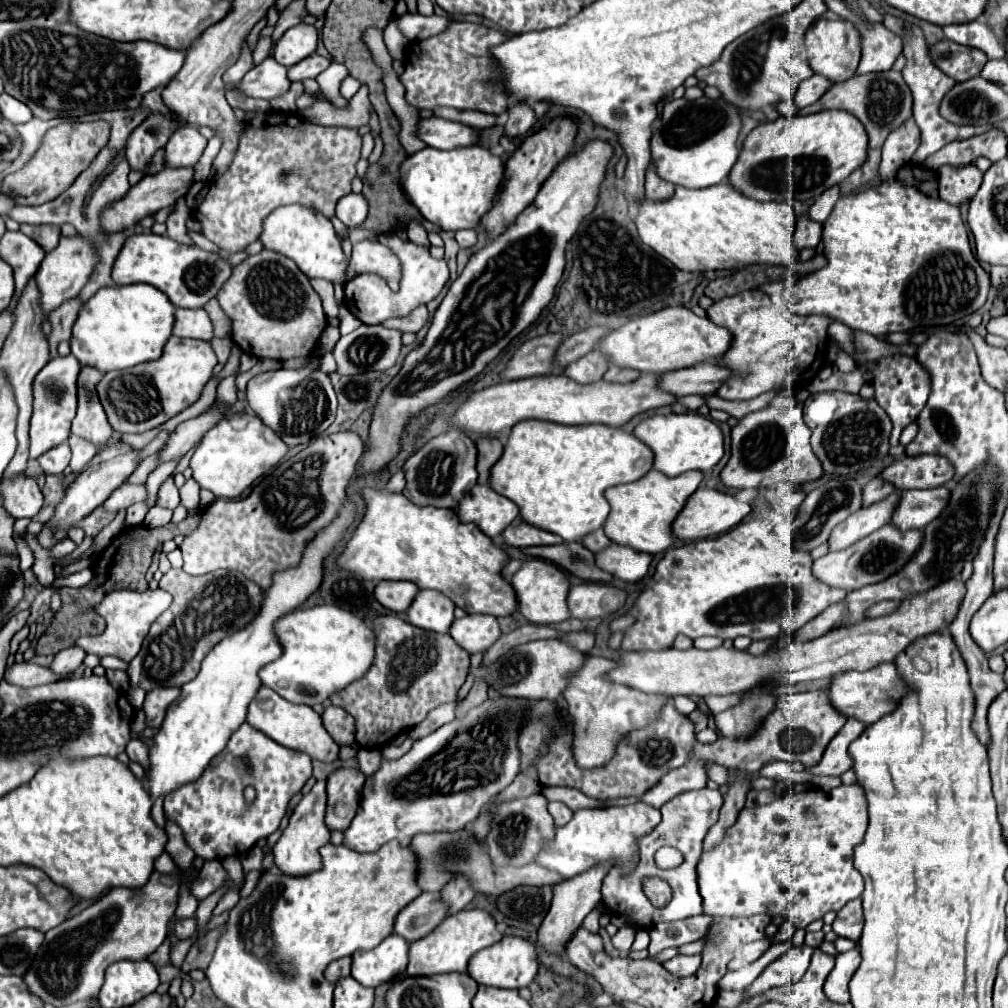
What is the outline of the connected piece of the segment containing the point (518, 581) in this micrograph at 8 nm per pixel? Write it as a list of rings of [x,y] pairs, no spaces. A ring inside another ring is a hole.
[[[528,559],[522,563],[522,567],[512,575],[510,579],[514,593],[516,593],[516,601],[518,601],[518,611],[524,615],[524,619],[528,619],[530,623],[536,625],[550,625],[550,623],[560,623],[564,619],[570,617],[568,607],[566,607],[566,593],[568,593],[568,579],[564,577],[564,573],[542,559]]]

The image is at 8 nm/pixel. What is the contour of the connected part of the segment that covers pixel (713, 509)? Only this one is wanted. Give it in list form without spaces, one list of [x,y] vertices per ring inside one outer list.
[[[698,487],[690,499],[686,501],[684,509],[680,511],[680,515],[676,517],[676,523],[672,525],[674,533],[680,539],[706,539],[706,537],[714,537],[720,533],[726,533],[728,529],[732,529],[734,525],[738,525],[746,515],[750,513],[750,505],[744,501],[738,501],[736,497],[716,491],[716,489],[708,489],[708,487]]]

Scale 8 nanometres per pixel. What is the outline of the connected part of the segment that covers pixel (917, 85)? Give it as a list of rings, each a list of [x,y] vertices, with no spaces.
[[[906,23],[906,35],[904,35],[904,51],[902,55],[906,57],[906,67],[902,69],[902,77],[906,81],[906,85],[910,87],[912,91],[912,97],[914,97],[914,119],[922,131],[922,143],[918,147],[918,151],[914,153],[912,161],[914,163],[922,163],[928,155],[936,153],[938,149],[942,149],[944,145],[952,143],[952,141],[962,141],[962,139],[968,139],[968,137],[974,137],[990,127],[970,127],[970,125],[952,125],[948,123],[946,119],[940,117],[938,113],[938,105],[944,97],[944,93],[956,83],[954,79],[950,79],[948,75],[944,75],[934,63],[932,59],[928,59],[928,45],[926,45],[926,39],[924,39],[924,33],[918,25],[914,23]]]

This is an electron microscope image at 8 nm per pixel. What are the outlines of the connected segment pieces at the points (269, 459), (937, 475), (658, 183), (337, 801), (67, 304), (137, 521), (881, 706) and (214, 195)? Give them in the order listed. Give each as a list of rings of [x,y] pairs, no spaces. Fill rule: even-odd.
[[[228,415],[220,419],[196,445],[196,451],[190,459],[190,469],[194,471],[194,481],[212,491],[216,497],[236,499],[240,497],[258,477],[270,471],[286,455],[288,445],[266,427],[256,415]]]
[[[942,455],[904,457],[888,465],[880,479],[892,483],[896,489],[934,489],[952,481],[952,465]]]
[[[650,163],[646,169],[646,197],[660,201],[660,199],[668,199],[674,193],[674,185],[660,179],[660,175],[656,175],[656,165]]]
[[[342,767],[328,777],[328,811],[326,825],[334,831],[346,831],[358,811],[360,793],[366,775],[360,769]]]
[[[68,299],[64,301],[56,311],[52,311],[48,315],[48,321],[52,323],[52,333],[48,335],[48,345],[50,345],[50,359],[54,359],[58,355],[56,347],[60,341],[70,341],[70,335],[72,335],[72,325],[78,317],[78,311],[80,311],[82,303],[80,299]]]
[[[138,503],[138,506],[131,506],[126,510],[125,521],[131,526],[140,525],[148,511],[149,508],[144,503]]]
[[[880,663],[868,671],[848,671],[834,675],[828,685],[828,701],[836,711],[840,711],[848,719],[858,719],[864,725],[878,721],[882,715],[890,713],[896,707],[896,701],[906,693],[904,683],[900,683],[896,675],[894,663]]]
[[[244,111],[246,121],[240,135],[236,155],[218,179],[212,181],[202,203],[196,207],[194,217],[202,227],[202,235],[226,253],[246,249],[260,237],[262,221],[282,205],[302,205],[322,213],[326,219],[334,217],[334,207],[340,197],[352,193],[352,179],[356,177],[356,163],[360,159],[362,137],[358,129],[348,127],[322,127],[302,121],[296,115],[276,111]]]

